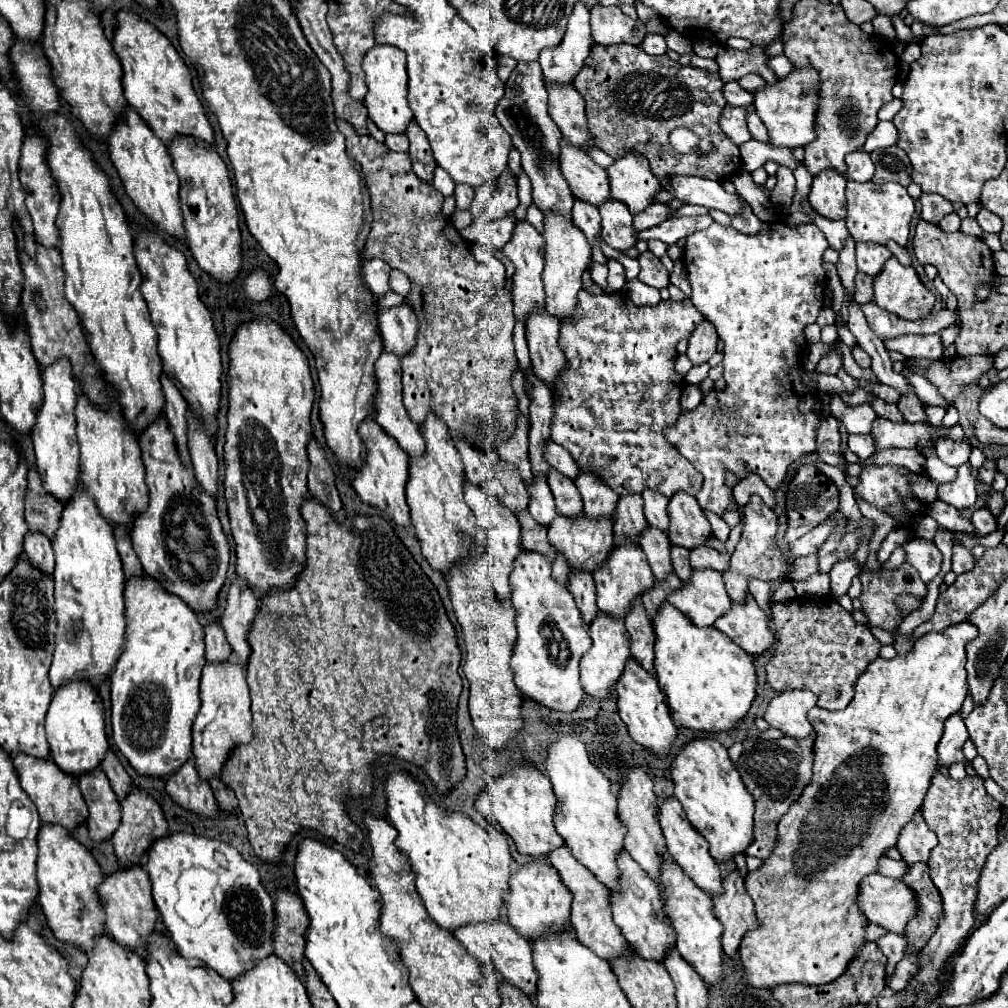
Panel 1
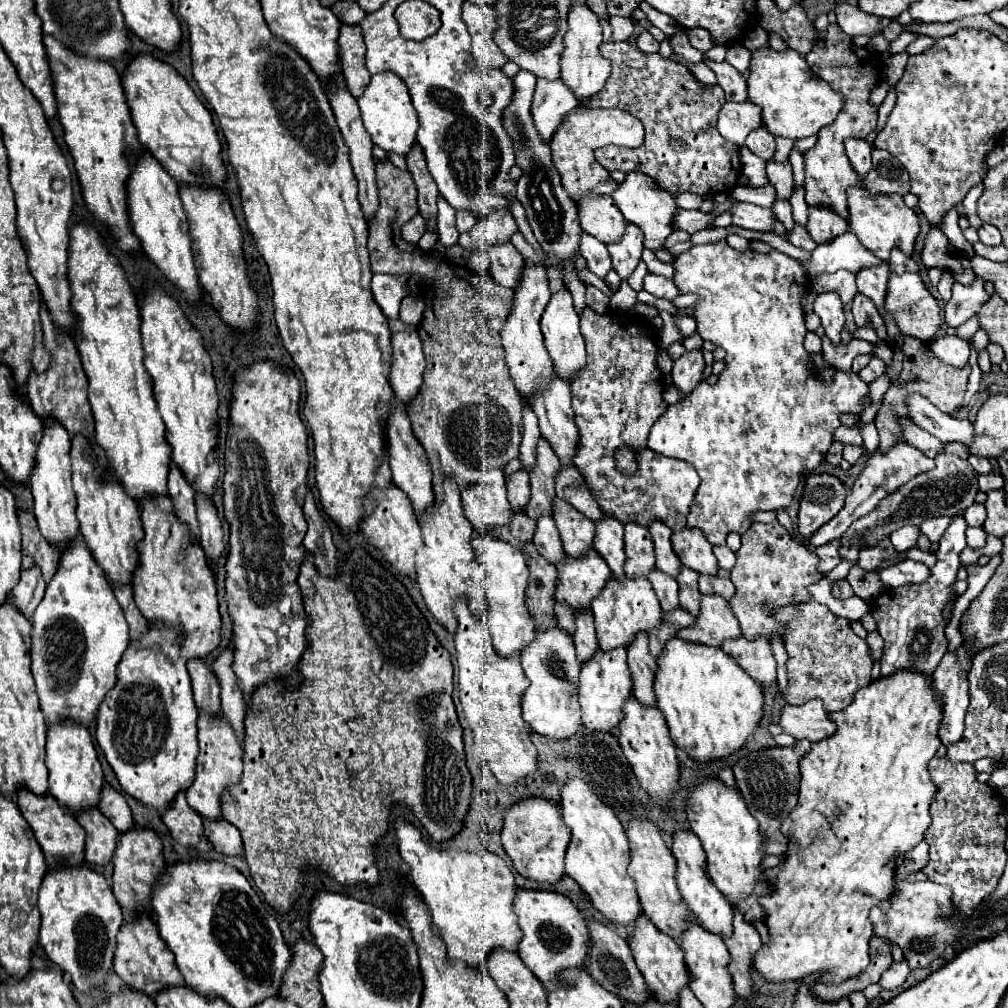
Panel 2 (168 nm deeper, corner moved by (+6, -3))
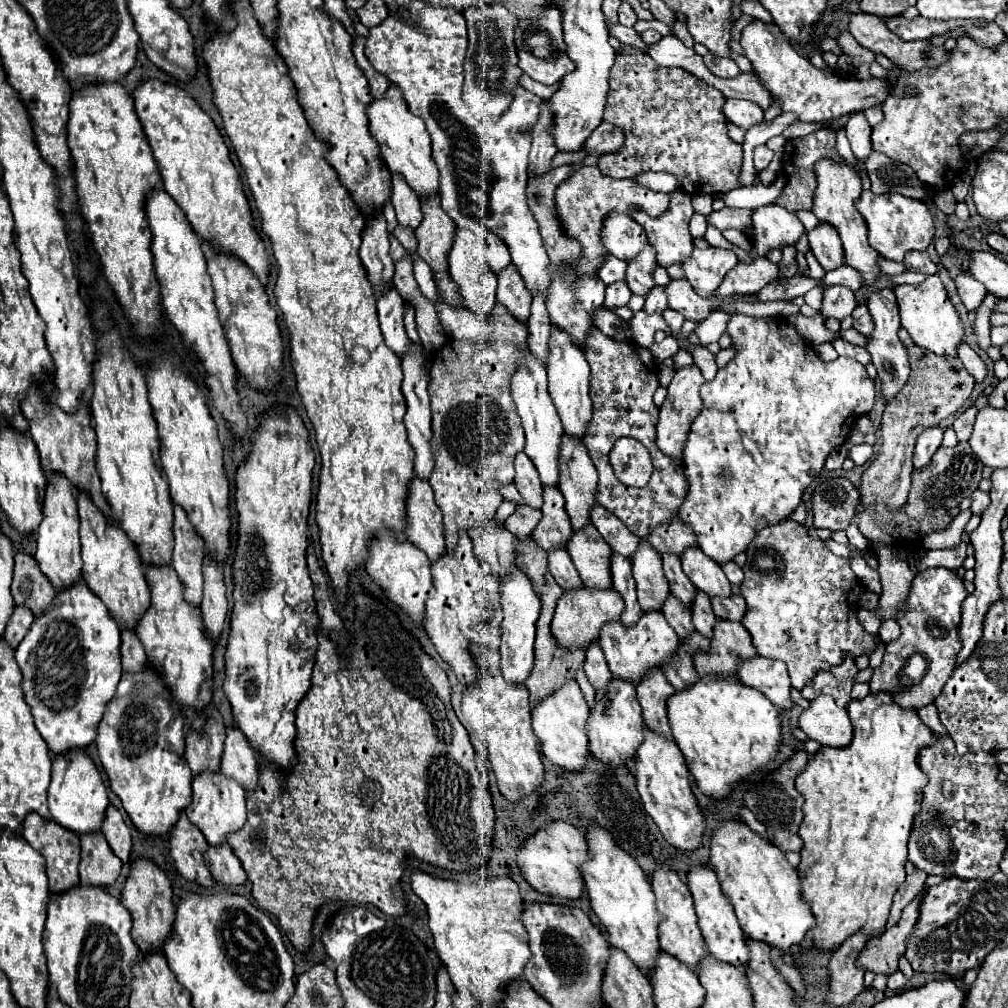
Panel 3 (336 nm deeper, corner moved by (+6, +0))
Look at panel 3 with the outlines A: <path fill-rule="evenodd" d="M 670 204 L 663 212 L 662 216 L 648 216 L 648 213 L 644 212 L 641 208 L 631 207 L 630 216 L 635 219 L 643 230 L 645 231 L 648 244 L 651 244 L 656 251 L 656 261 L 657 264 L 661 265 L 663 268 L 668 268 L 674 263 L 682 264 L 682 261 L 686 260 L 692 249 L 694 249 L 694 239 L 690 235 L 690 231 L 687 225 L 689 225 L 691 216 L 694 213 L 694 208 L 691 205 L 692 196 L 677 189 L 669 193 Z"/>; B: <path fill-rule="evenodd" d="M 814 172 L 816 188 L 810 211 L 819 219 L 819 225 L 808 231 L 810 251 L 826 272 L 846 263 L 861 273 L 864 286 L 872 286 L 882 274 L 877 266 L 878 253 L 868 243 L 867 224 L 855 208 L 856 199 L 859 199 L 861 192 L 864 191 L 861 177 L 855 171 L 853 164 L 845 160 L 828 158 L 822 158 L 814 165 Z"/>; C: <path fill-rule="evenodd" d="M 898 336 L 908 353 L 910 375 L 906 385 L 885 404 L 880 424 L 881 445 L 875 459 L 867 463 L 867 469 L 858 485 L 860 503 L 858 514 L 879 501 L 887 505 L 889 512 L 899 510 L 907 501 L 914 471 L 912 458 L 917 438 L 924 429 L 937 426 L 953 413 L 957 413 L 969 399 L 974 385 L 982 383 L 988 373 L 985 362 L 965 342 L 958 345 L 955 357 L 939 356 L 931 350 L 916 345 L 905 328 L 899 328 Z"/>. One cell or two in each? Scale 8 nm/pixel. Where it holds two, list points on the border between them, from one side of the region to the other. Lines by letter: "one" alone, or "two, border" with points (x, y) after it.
A: one
B: two, border (819, 221), (824, 220), (835, 229), (841, 241), (844, 262)
C: two, border (956, 355), (965, 369), (976, 382)

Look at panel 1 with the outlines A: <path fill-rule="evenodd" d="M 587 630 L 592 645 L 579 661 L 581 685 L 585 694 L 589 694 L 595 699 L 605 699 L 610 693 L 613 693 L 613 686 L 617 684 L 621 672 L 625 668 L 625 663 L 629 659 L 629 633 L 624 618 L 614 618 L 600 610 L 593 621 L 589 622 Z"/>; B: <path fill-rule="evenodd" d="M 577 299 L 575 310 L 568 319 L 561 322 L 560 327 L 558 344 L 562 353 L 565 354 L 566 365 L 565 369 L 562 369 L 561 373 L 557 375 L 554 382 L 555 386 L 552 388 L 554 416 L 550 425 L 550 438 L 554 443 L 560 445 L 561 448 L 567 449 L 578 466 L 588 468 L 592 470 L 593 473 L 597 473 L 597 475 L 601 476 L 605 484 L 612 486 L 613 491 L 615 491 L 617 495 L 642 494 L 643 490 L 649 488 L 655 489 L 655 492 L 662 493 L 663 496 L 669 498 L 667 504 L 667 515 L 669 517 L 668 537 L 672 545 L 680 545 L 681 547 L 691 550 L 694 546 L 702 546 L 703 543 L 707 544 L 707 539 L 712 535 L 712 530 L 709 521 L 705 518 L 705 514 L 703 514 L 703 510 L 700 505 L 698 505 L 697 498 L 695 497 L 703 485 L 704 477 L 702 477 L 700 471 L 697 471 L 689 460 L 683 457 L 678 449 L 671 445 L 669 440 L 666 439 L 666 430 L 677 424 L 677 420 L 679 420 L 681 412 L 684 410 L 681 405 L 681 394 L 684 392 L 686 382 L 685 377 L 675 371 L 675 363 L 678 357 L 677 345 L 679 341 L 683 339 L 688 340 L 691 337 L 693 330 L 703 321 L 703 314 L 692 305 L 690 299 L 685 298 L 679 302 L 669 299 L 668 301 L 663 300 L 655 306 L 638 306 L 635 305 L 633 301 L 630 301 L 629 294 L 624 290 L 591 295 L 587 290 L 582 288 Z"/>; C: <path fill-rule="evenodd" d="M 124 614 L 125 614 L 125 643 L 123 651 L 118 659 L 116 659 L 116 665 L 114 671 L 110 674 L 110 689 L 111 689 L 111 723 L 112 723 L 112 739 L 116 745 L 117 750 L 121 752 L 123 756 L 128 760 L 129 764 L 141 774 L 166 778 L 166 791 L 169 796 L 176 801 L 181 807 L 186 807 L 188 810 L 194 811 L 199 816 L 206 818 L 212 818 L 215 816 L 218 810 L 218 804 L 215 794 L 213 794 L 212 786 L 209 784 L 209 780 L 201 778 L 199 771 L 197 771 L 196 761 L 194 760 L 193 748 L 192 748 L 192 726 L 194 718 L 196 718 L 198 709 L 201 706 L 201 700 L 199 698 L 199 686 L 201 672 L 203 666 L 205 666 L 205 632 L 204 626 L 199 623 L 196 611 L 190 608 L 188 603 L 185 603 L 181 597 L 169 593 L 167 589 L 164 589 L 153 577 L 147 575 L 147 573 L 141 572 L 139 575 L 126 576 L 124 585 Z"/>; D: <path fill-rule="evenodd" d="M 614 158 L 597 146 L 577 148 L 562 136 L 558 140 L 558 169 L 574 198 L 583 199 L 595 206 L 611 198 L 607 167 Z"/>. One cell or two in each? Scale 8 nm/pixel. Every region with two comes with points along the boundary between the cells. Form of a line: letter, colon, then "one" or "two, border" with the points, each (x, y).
A: one
B: two, border (694, 496), (684, 490), (678, 490), (669, 498)
C: two, border (193, 760), (190, 759), (183, 762), (165, 777)
D: two, border (584, 148), (583, 150), (604, 169)

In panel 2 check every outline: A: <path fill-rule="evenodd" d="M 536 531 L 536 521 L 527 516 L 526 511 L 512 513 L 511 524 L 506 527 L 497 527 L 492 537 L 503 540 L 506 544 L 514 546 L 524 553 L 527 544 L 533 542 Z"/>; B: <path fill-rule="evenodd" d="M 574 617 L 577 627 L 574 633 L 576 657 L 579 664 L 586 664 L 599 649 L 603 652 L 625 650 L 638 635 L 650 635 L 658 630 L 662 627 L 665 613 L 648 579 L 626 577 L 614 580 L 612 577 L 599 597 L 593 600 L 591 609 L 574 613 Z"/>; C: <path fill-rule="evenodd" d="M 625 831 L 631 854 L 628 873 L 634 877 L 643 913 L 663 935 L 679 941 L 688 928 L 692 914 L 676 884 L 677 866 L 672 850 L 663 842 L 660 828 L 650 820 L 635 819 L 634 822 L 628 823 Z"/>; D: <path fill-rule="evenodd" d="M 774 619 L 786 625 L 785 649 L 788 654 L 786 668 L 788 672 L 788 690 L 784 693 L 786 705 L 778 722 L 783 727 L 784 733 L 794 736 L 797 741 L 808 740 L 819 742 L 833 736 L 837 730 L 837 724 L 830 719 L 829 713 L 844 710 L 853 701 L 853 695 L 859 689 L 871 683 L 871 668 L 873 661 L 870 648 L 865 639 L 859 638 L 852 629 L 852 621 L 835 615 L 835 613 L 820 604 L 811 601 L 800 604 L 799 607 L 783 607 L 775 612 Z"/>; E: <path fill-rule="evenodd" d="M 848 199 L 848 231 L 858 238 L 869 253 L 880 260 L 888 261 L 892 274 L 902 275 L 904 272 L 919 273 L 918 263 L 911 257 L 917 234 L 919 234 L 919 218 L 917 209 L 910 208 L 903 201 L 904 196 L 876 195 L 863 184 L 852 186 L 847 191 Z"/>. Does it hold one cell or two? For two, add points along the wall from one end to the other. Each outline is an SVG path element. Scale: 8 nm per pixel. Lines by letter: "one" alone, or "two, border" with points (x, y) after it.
A: one
B: two, border (590, 609), (597, 643), (600, 648)
C: one
D: two, border (786, 704), (799, 704), (817, 697), (828, 713)
E: two, border (910, 255), (894, 248), (889, 253), (888, 261)

